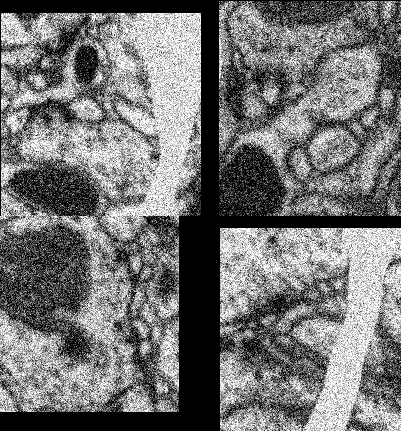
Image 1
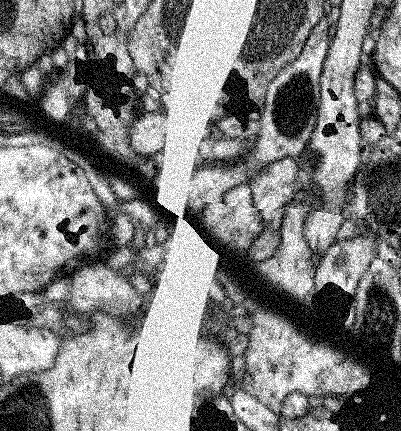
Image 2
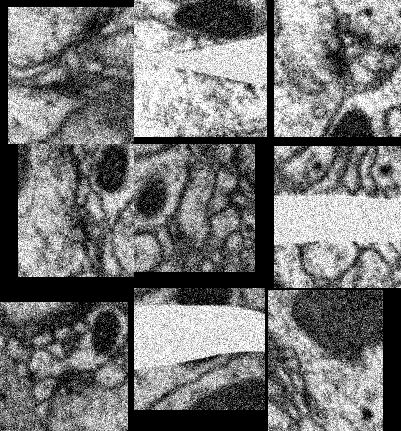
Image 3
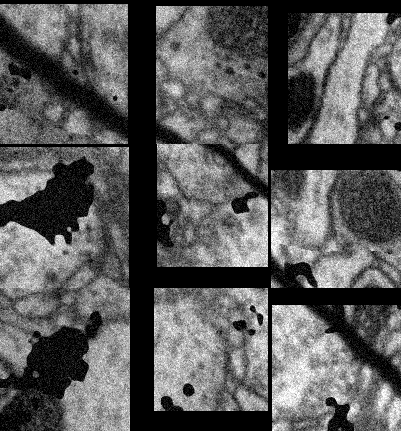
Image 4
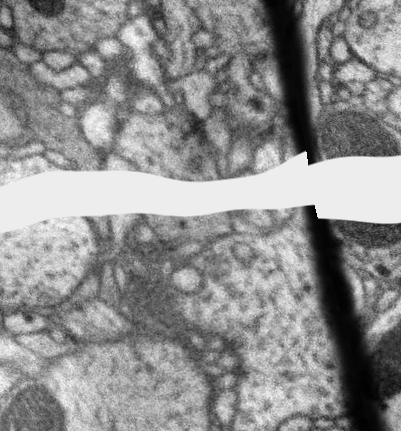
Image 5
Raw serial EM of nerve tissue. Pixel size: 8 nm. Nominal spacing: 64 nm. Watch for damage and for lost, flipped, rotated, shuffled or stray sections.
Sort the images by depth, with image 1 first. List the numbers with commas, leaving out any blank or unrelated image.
1, 3, 2, 4, 5

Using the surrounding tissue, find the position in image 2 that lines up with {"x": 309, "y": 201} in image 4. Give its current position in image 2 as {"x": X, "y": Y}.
{"x": 328, "y": 188}

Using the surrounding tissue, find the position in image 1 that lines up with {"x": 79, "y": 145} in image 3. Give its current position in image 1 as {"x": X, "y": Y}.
{"x": 132, "y": 258}

